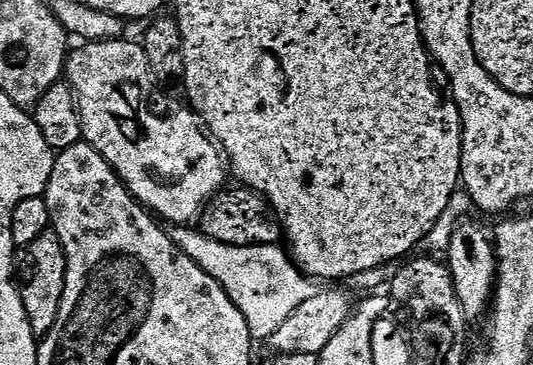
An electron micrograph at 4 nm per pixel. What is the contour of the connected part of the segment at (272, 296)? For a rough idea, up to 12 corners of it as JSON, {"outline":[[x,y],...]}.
{"outline":[[164,229],[219,282],[256,341],[321,290],[280,245]]}

